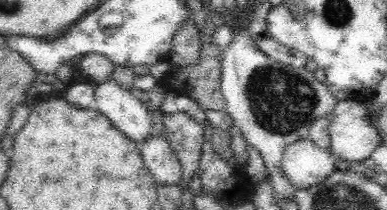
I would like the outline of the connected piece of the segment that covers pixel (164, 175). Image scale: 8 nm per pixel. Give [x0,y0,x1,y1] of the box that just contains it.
[139,136,183,188]

